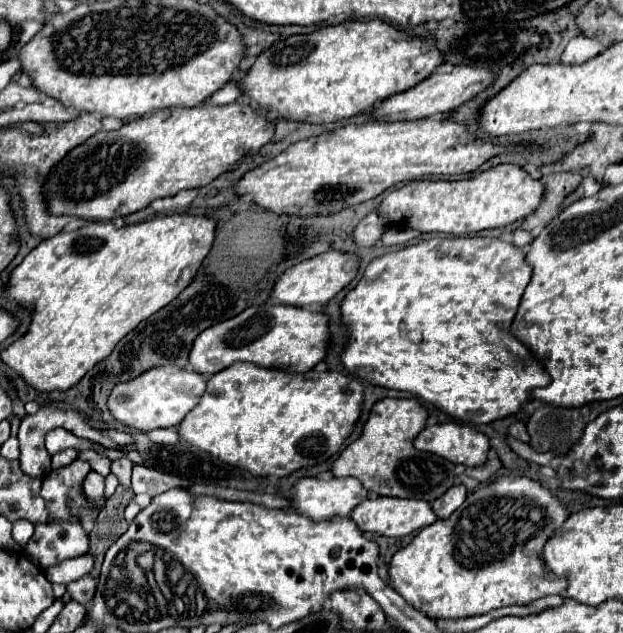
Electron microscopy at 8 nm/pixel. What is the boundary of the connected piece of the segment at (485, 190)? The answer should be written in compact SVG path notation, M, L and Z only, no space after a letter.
M515 164L493 166L467 180L419 180L393 190L379 206L379 212L399 226L419 232L445 232L445 234L473 234L489 228L509 226L517 220L531 216L545 194L545 186L533 180L523 168Z

